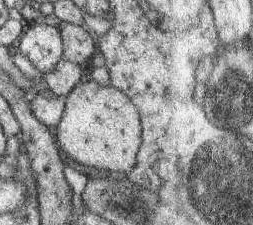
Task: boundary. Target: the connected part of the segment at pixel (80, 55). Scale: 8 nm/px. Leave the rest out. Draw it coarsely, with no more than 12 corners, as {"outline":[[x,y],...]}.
{"outline":[[63,23],[63,58],[86,66],[97,50],[81,25]]}

